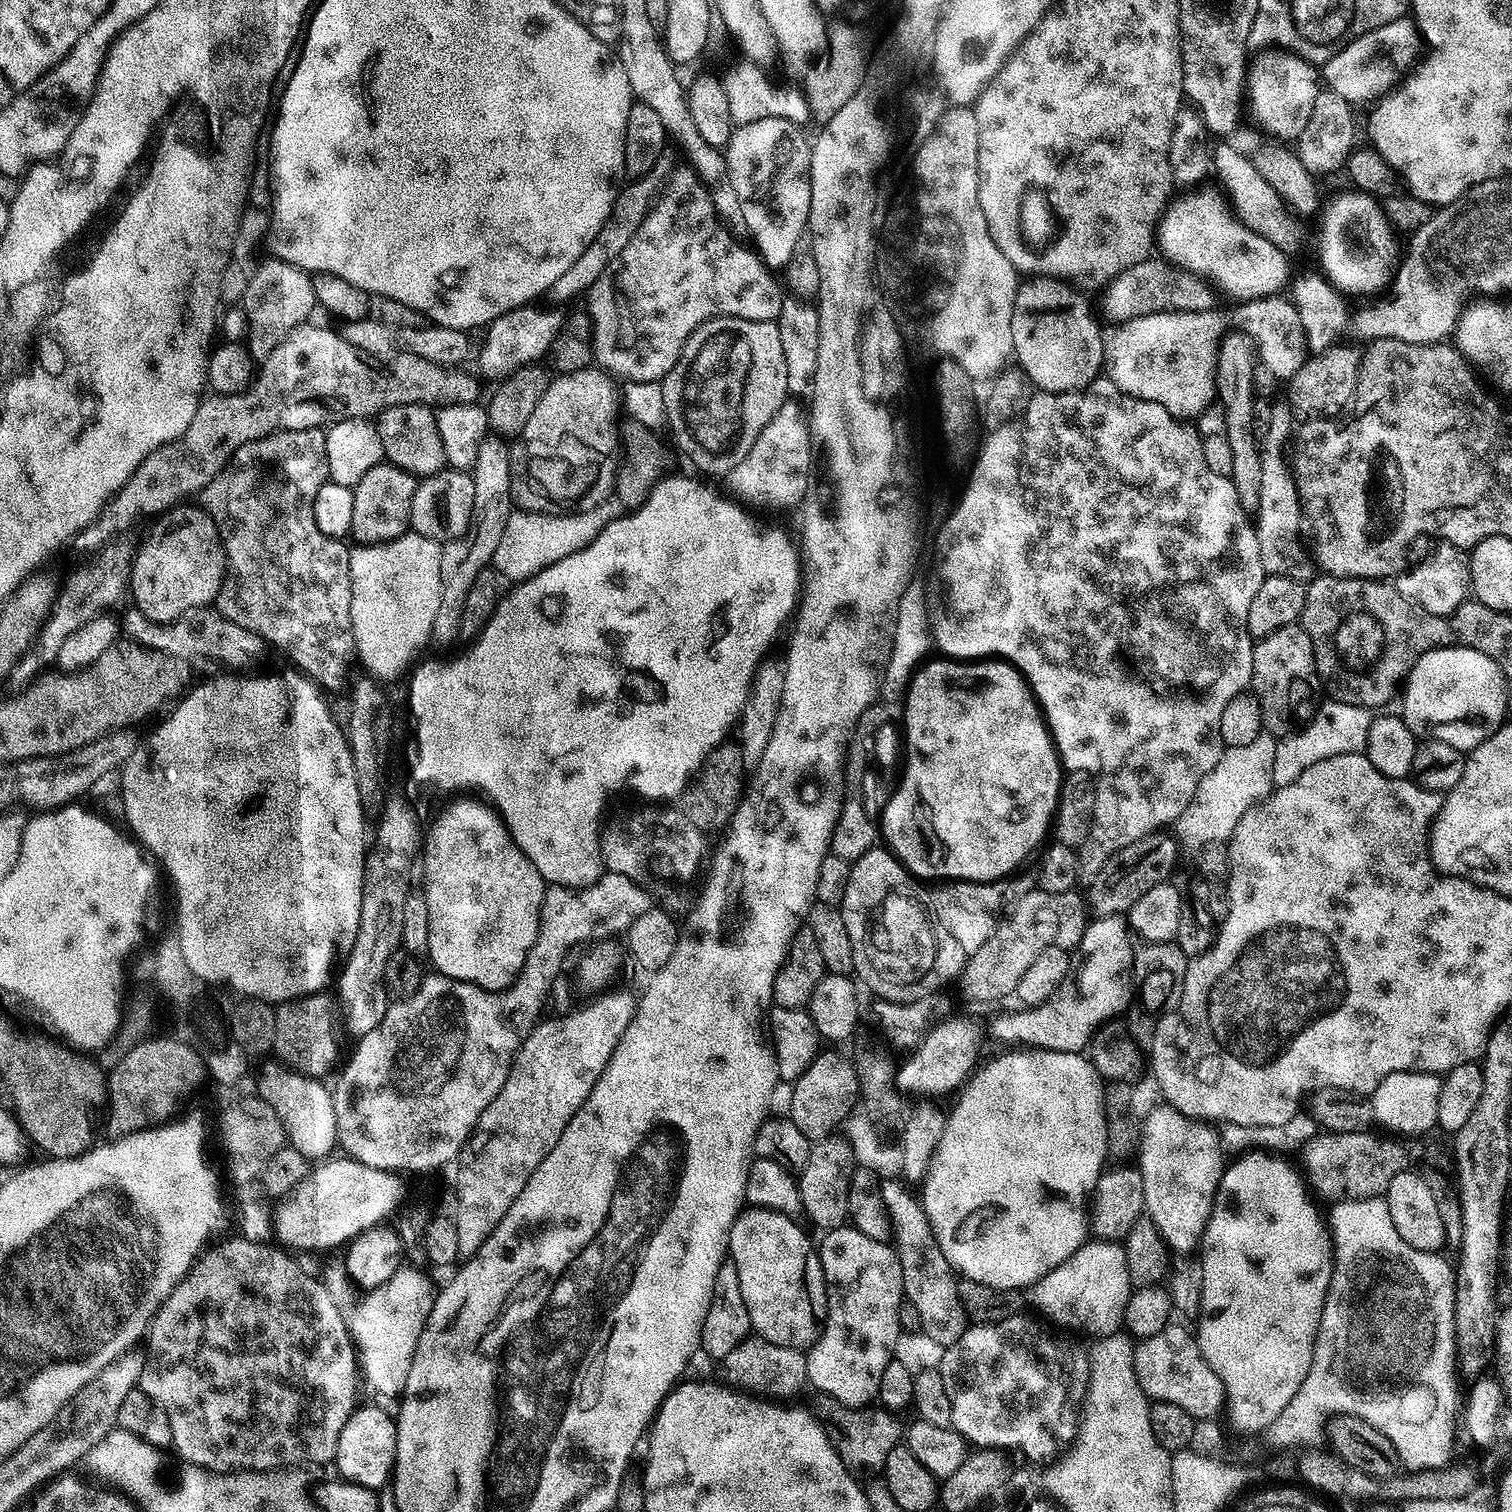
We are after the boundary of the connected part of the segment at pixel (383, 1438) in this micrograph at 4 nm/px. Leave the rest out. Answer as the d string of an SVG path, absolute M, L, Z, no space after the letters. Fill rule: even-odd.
M368 1404L357 1407L352 1417L342 1428L338 1440L338 1450L334 1468L337 1468L339 1479L349 1480L352 1484L364 1486L373 1490L391 1481L393 1472L396 1471L396 1451L398 1450L398 1434L393 1413L383 1412L380 1408Z

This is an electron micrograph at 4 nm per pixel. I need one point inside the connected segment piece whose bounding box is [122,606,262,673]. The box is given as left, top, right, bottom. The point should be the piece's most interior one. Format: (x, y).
(201, 637)

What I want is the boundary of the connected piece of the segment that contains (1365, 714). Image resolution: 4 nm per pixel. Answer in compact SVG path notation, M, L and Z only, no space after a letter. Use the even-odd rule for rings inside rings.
M1335 698L1329 699L1329 701L1329 704L1322 705L1323 703L1321 703L1315 709L1311 719L1299 730L1293 730L1287 736L1279 737L1273 774L1276 788L1294 782L1294 778L1298 778L1298 774L1302 774L1302 770L1314 766L1314 762L1322 762L1326 758L1334 758L1338 754L1364 752L1367 749L1370 726L1374 719L1373 713L1362 706L1347 704Z

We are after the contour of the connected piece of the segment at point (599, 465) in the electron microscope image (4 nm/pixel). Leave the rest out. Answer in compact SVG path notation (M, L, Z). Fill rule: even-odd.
M599 366L552 379L526 422L524 445L514 456L512 499L517 509L559 516L609 499L618 463L616 406L618 410L617 381Z

